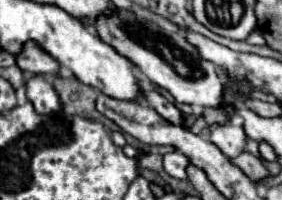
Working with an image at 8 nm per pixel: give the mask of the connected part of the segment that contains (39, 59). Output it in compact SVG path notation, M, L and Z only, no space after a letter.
M28 43L24 51L16 57L16 65L30 75L58 75L60 65L56 59L52 59L46 51L40 51L34 43Z

